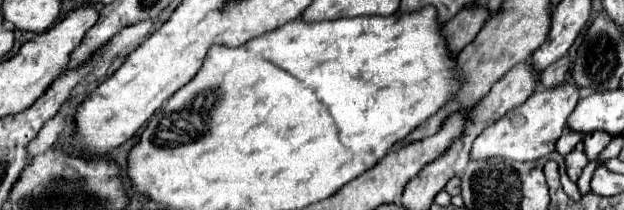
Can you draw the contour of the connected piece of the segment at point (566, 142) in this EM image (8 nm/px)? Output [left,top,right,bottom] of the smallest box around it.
[556,130,582,156]

